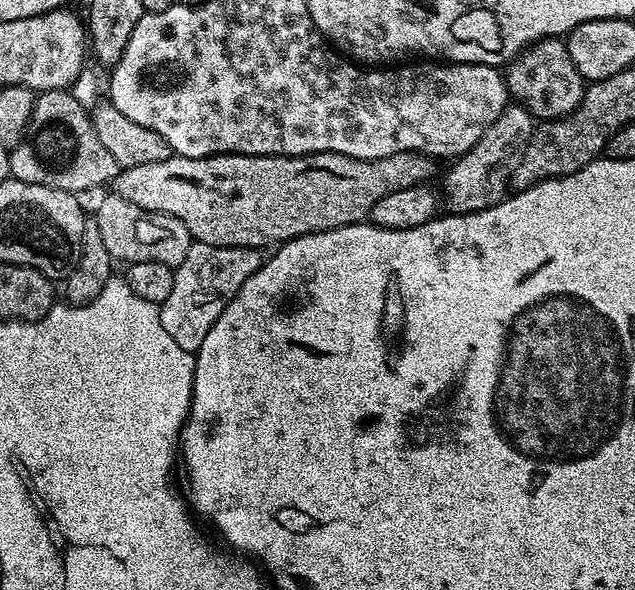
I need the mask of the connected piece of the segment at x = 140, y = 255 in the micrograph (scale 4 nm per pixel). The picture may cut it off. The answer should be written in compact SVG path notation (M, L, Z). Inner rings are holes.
M108 193L108 196L97 205L94 218L102 235L103 244L106 245L113 260L120 262L121 259L121 264L124 265L138 261L158 261L175 269L179 263L186 261L186 253L190 253L194 242L186 225L182 225L182 221L169 215L138 209L138 205L114 193Z

